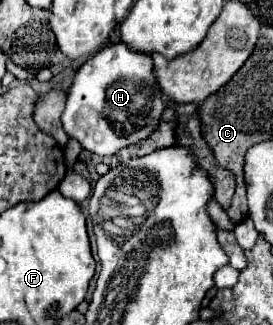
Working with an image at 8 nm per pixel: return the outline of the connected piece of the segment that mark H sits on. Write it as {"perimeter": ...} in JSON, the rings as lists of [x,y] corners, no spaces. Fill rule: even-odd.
{"perimeter":[[[117,42],[97,50],[97,54],[77,70],[61,120],[67,136],[75,138],[81,148],[107,156],[147,138],[157,128],[165,102],[167,98],[159,92],[153,76],[151,56],[131,50],[125,42]],[[145,88],[149,88],[151,94],[145,96]]]}

